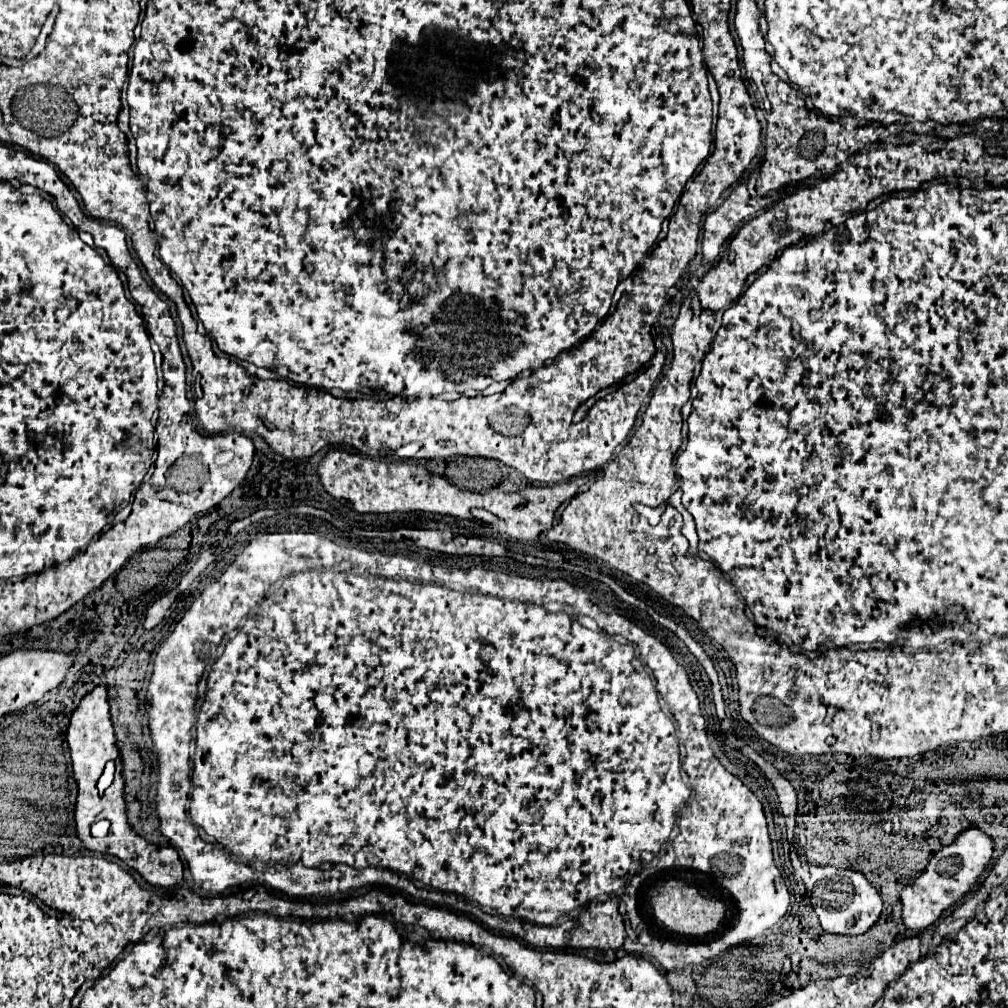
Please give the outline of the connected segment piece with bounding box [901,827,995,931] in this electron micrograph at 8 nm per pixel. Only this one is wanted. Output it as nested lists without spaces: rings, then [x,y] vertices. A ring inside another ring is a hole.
[[[967,829],[963,831],[949,847],[937,851],[927,869],[901,891],[901,903],[903,903],[903,923],[911,931],[923,931],[935,921],[941,919],[941,915],[951,909],[957,901],[967,897],[977,885],[981,875],[987,871],[993,859],[993,839],[983,833],[981,829]]]

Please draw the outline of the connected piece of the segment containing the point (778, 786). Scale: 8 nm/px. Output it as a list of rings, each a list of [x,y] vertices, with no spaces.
[[[749,747],[743,749],[743,753],[745,753],[749,759],[753,759],[753,761],[761,767],[761,771],[765,773],[765,777],[771,781],[771,785],[773,785],[777,792],[777,797],[779,797],[779,803],[781,803],[781,811],[783,811],[783,815],[785,815],[785,817],[795,815],[795,809],[797,809],[797,795],[795,795],[791,783],[789,783],[783,775],[775,773],[775,771],[773,771],[773,765],[767,763],[761,755],[757,755],[757,753],[751,751]]]

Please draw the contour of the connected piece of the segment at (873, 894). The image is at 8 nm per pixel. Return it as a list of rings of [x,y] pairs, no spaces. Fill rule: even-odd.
[[[797,861],[795,871],[803,879],[807,887],[807,895],[811,897],[811,905],[821,921],[821,927],[827,933],[837,935],[863,935],[869,931],[881,917],[883,899],[877,889],[865,879],[863,873],[853,869],[837,869],[837,867],[807,865]]]

